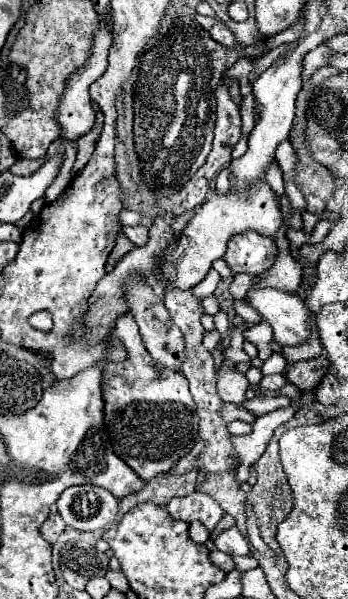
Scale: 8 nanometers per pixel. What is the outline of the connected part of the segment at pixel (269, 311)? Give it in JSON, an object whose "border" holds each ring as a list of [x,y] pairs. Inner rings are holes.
{"border":[[[273,287],[249,291],[243,299],[263,321],[273,327],[275,341],[283,347],[295,347],[309,339],[309,311],[303,311],[303,299]]]}

